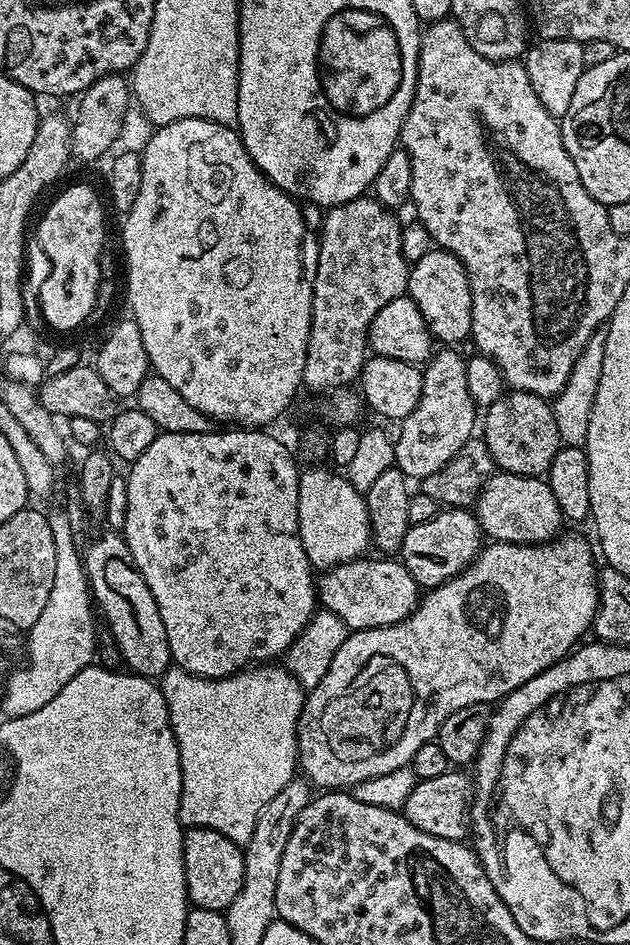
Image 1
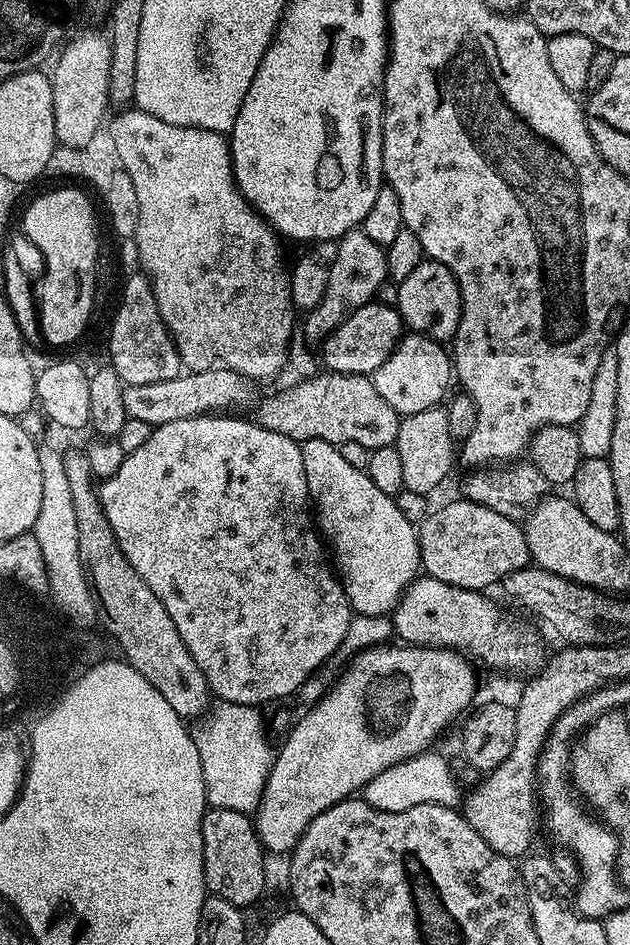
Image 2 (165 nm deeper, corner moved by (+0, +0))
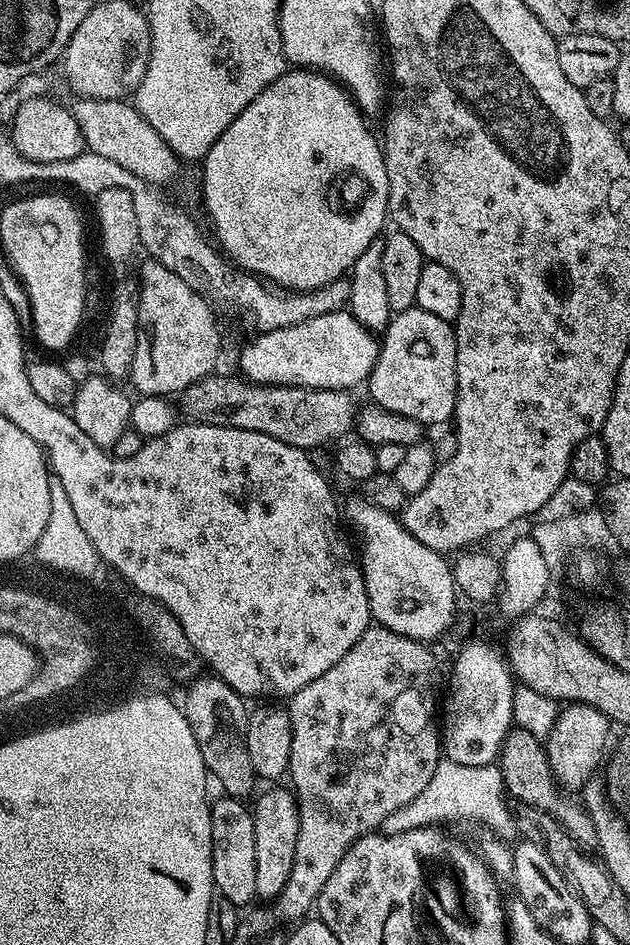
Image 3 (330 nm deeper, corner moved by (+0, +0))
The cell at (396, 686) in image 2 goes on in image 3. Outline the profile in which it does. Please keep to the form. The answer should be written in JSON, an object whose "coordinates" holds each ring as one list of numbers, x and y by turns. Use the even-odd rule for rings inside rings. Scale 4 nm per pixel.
{"coordinates":[[287,787,284,788,272,788,260,797,257,795,256,804,252,808,254,859,258,862,254,870,254,890,264,902,271,902,278,894,282,894,282,886,286,886,294,866,294,846,298,842,298,809,295,795]]}

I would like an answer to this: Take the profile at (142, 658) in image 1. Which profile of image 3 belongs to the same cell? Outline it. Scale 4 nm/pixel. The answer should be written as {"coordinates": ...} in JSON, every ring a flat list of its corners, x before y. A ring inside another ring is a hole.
{"coordinates":[[215,674,198,675,198,683,185,698,183,710,189,719,192,739,201,748,204,766,213,777,220,779,223,791,237,798,253,795,252,787,258,784,258,777,250,762,247,752,247,724,250,713,245,697,237,692],[252,792,252,793,251,793]]}

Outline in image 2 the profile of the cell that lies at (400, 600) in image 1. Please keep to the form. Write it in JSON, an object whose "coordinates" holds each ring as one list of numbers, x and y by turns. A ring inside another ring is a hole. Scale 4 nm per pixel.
{"coordinates":[[424,574,412,581,390,613,395,635,405,645,451,648,473,661,481,660,493,673,528,678,545,667,544,644,528,624,503,612,483,591,450,586]]}

